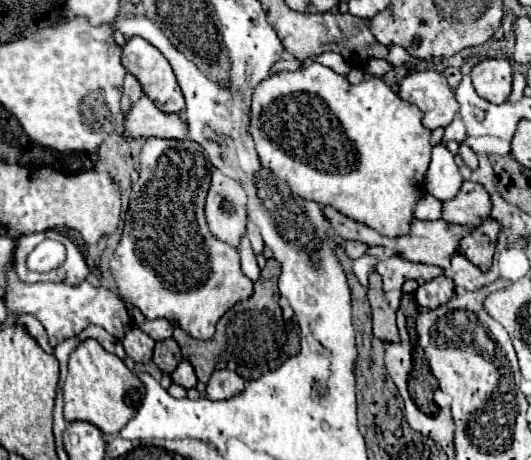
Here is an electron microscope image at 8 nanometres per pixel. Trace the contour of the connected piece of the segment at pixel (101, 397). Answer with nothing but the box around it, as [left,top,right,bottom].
[63,339,145,433]

